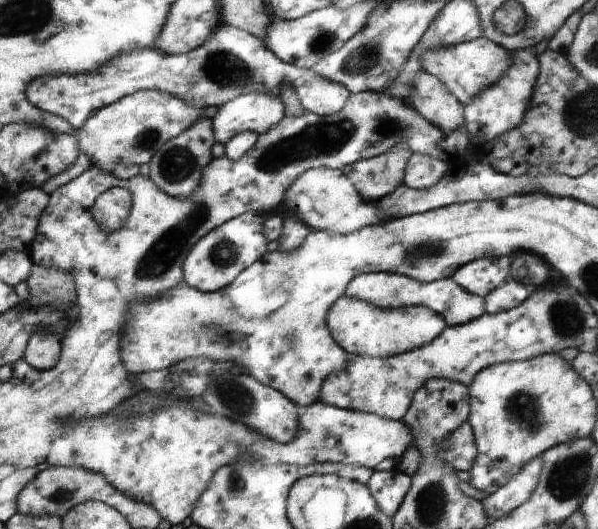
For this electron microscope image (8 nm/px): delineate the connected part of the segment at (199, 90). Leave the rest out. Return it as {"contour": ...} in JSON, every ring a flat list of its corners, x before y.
{"contour":[[223,23,197,51,185,55,169,55,157,47,137,49,133,53,123,53,105,61,103,67,91,73,39,77,31,83,29,97,33,105,64,117,80,131,96,112,139,91,164,91,182,97,183,101,193,107,218,110,235,97,248,93,266,93,277,97,279,90,285,86,295,89,305,112,320,116,341,112,351,95,347,86,321,77,311,68,303,69,283,61,252,33]]}

